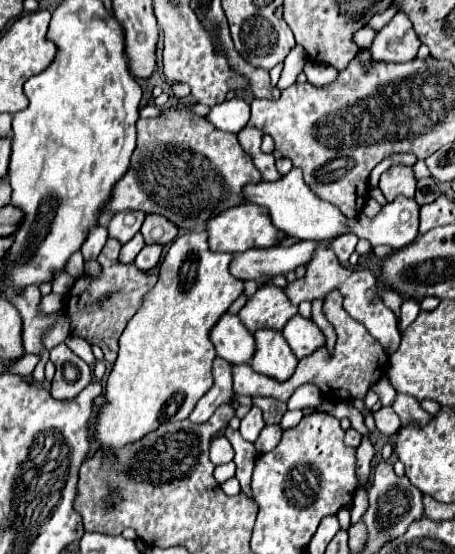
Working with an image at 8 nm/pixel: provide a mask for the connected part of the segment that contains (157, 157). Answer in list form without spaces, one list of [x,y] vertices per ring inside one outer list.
[[[164,109],[158,117],[140,119],[138,127],[138,145],[130,157],[130,167],[124,173],[122,181],[114,187],[110,195],[110,205],[102,209],[106,215],[116,215],[120,211],[142,211],[142,213],[156,213],[172,221],[178,229],[192,231],[196,227],[204,227],[208,217],[216,217],[234,205],[242,205],[246,199],[242,197],[242,189],[248,183],[262,181],[260,171],[254,167],[252,157],[244,153],[234,133],[226,133],[216,129],[204,117],[188,109]]]

